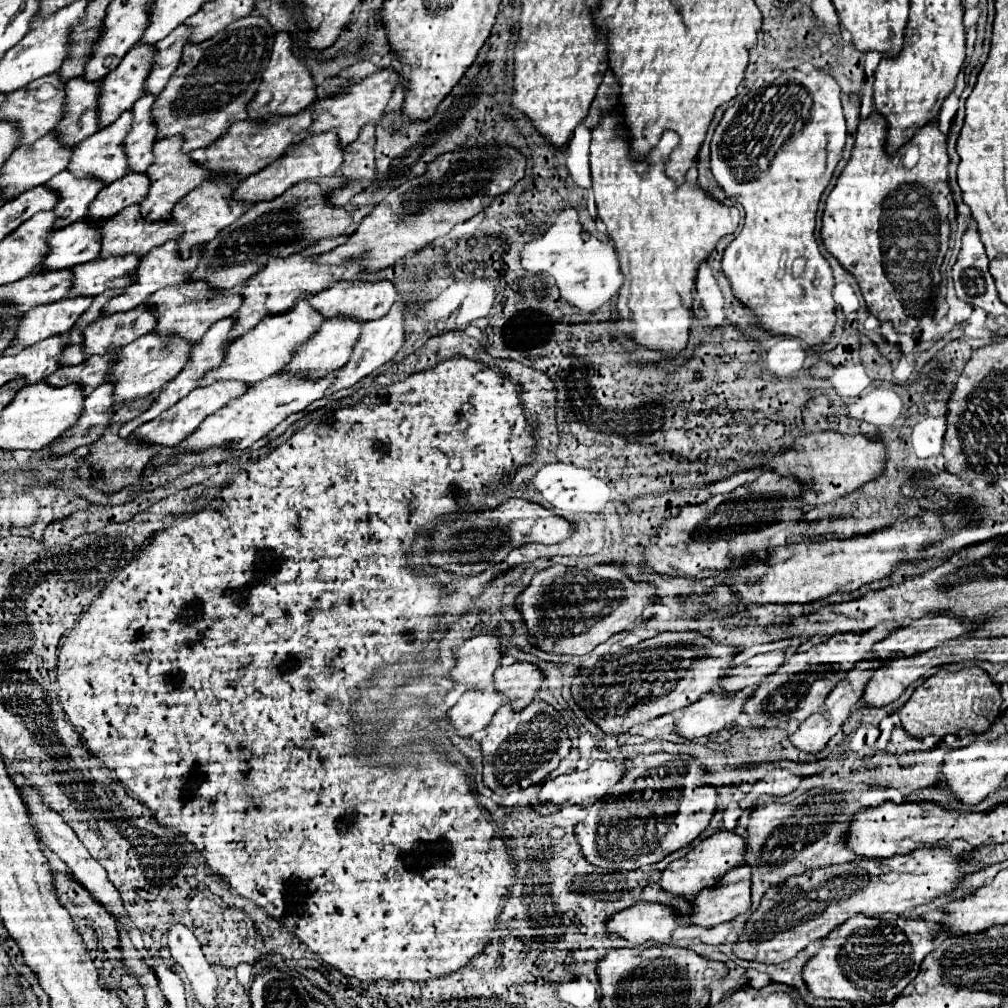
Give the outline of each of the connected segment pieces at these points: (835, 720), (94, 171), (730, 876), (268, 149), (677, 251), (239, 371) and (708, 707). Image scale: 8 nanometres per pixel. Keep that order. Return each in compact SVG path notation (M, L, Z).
M837 685L827 695L827 699L825 699L825 711L823 713L815 713L815 715L809 715L799 725L799 729L791 735L791 743L795 747L799 747L805 753L817 753L817 751L821 751L827 745L827 741L839 731L839 727L847 721L847 717L851 715L851 711L857 707L857 697L861 697L861 687L859 689L847 689L847 687L843 687L843 691L845 691L845 695L843 695L845 699L841 699L841 685Z
M127 109L119 115L119 119L113 121L113 125L107 125L103 129L99 129L95 135L87 137L85 141L77 143L73 149L73 157L69 163L69 171L77 177L83 175L91 175L101 179L105 185L113 183L115 179L121 179L123 175L127 175L127 153L125 153L125 137L129 135L129 129L133 125L133 111Z
M733 867L715 887L703 889L693 899L693 923L715 927L751 909L751 869Z
M313 103L309 107L305 107L301 113L295 115L269 115L263 119L245 119L245 121L237 121L229 127L227 133L223 133L213 145L205 147L205 149L197 149L191 153L193 161L199 165L205 165L211 171L217 171L219 177L233 171L237 173L241 179L261 171L265 165L273 163L277 157L281 157L281 153L285 153L285 149L293 143L297 143L297 137L303 137L309 127L313 125Z
M615 105L601 117L601 123L591 135L589 159L597 213L607 225L609 237L615 241L625 275L617 299L621 331L645 347L675 355L675 351L687 345L691 329L691 289L699 263L709 257L723 235L737 229L739 209L721 203L699 187L697 181L685 179L675 187L675 181L665 173L665 163L679 145L677 133L665 131L645 159L635 159L631 153L631 137L621 121L621 107Z
M305 299L297 301L297 305L293 309L289 309L287 313L265 317L249 333L241 335L237 341L233 341L229 345L225 361L221 363L219 369L207 373L201 387L209 385L215 379L237 379L237 381L257 383L273 373L279 373L289 363L289 357L293 357L293 349L297 349L297 345L303 345L305 341L309 341L309 337L313 333L317 333L317 329L321 329L323 321L325 319L321 317L321 313L317 313Z
M753 691L733 693L733 697L725 697L725 693L705 693L701 701L689 705L685 713L675 721L677 733L685 739L711 735L725 727L731 727L733 721L743 713L745 701L753 697Z

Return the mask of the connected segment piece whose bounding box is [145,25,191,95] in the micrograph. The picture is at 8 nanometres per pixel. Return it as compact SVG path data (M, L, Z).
M179 25L173 33L169 33L165 39L157 41L157 59L155 67L145 83L147 93L161 93L161 89L167 85L169 77L177 71L177 65L181 63L183 47L189 43L191 37L191 25Z

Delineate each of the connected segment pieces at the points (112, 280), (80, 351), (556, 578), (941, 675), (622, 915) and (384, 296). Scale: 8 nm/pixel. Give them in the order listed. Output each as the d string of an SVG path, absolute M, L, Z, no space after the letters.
M125 255L125 257L107 257L89 261L85 265L77 265L73 269L75 281L71 295L99 295L107 289L127 287L137 277L137 265L141 257Z
M81 342L76 346L70 346L63 352L61 359L69 359L71 365L78 365L82 363L84 359L84 345Z
M551 565L549 569L533 577L531 585L517 597L515 605L523 613L529 635L533 637L533 643L539 649L553 651L553 653L585 655L587 651L593 651L599 643L607 641L613 633L625 631L631 623L641 619L643 609L657 601L655 593L657 589L653 583L633 581L631 577L627 577L623 565L591 565L587 569L585 565L577 565L577 567Z
M969 667L965 671L941 669L913 691L911 699L901 707L899 715L903 721L903 729L913 737L945 737L961 729L971 733L985 733L999 717L1001 703L1003 699L999 693L999 685L993 683L987 671L983 671L981 667Z
M637 903L633 907L627 907L619 913L615 913L609 921L607 921L607 929L619 933L623 939L635 943L635 945L643 945L645 941L657 941L657 943L669 943L673 931L681 925L681 915L663 903Z
M381 279L381 281L339 281L333 287L325 289L323 293L309 297L309 303L325 317L345 315L357 321L371 321L385 317L385 313L389 313L391 305L397 299L399 299L399 287L395 287L395 283L389 279Z

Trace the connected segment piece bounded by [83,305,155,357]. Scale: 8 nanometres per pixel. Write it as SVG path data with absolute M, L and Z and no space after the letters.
M145 305L131 309L129 313L113 313L113 317L101 317L99 321L91 323L85 329L85 335L83 335L85 337L85 355L89 357L89 355L103 355L107 351L117 351L153 329L155 329L155 313L153 313L153 309L145 309Z

